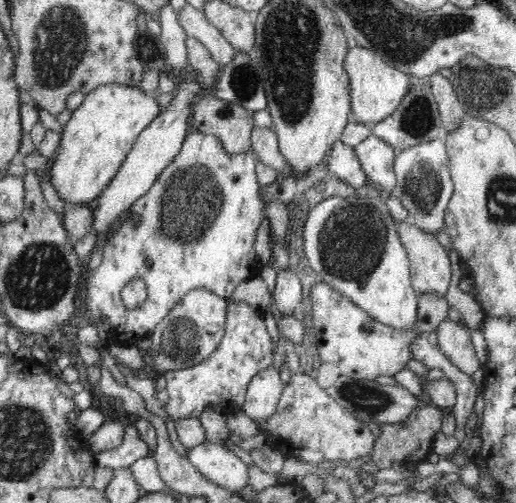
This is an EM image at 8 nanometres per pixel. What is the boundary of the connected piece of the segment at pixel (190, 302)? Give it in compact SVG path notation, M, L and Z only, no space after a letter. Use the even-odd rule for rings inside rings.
M198 289L184 294L152 333L150 356L156 371L184 370L202 363L222 341L226 327L226 301L211 291Z

